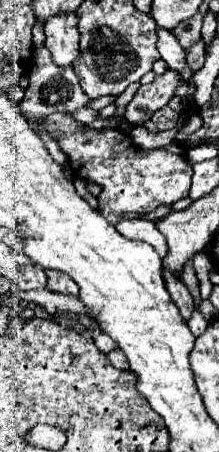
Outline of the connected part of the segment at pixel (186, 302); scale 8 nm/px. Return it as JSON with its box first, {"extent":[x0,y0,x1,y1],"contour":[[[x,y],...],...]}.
{"extent":[164,269,194,321],"contour":[[[164,269],[164,283],[166,283],[166,289],[168,289],[172,301],[180,309],[180,315],[184,317],[184,321],[188,321],[192,311],[194,311],[194,299],[190,295],[190,291],[186,289],[186,285],[182,283],[182,279],[178,275],[174,275],[166,269]]]}

